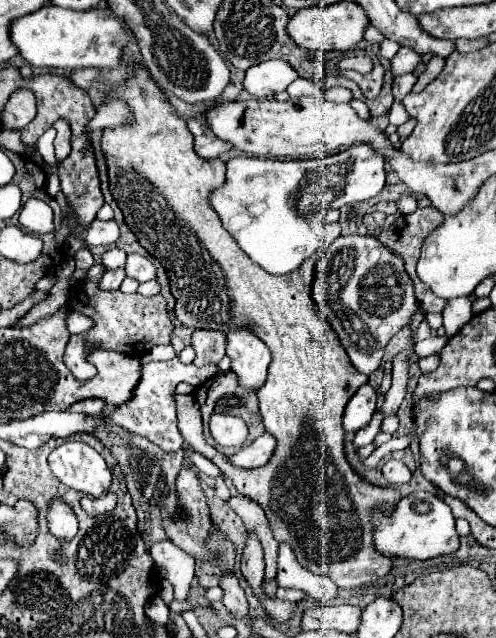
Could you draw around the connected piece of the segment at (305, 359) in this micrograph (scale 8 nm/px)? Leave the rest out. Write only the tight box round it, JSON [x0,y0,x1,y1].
[102,70,402,588]

